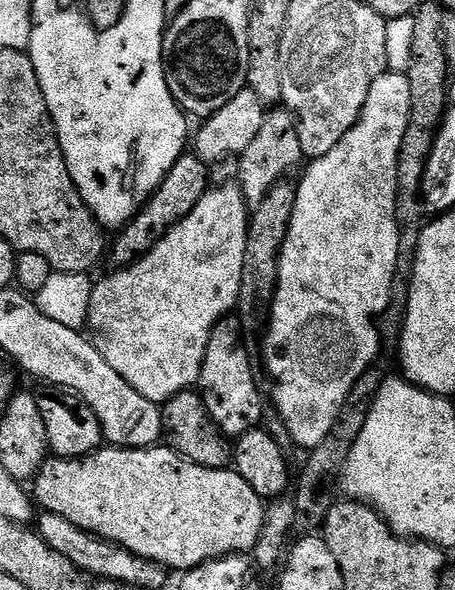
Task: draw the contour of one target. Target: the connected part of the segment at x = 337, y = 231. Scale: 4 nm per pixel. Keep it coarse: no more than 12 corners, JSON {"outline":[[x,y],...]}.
{"outline":[[406,73],[295,186],[263,362],[325,440],[392,305]]}

